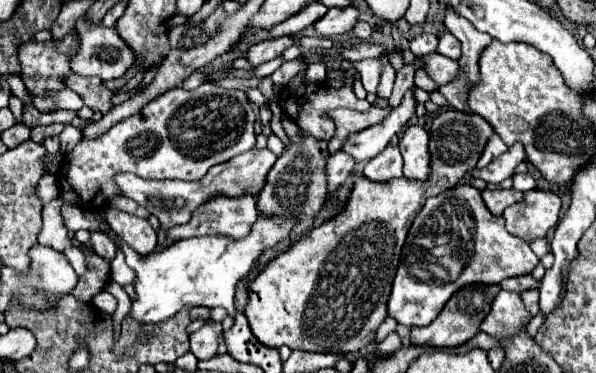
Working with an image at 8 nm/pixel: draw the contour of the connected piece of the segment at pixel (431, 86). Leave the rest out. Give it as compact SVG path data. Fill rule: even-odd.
M418 68L416 70L416 74L414 74L414 84L418 86L418 88L422 88L422 90L426 90L426 92L432 92L432 90L436 90L438 86L426 76L426 72L422 70L422 68Z

